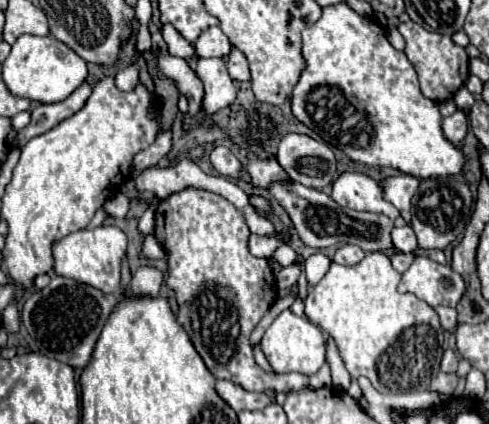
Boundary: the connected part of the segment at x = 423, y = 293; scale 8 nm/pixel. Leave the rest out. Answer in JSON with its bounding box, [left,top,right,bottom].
[400,258,464,306]

